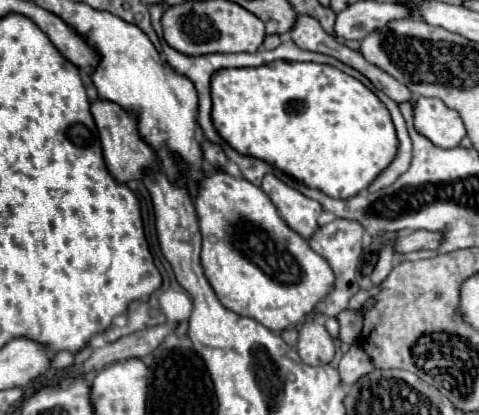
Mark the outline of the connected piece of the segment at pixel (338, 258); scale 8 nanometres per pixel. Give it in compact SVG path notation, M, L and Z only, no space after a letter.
M335 219L327 225L323 225L317 235L313 235L313 239L309 239L309 245L313 247L313 251L317 251L321 257L327 259L327 263L333 267L333 273L337 275L337 283L335 283L335 289L333 289L333 295L329 295L329 299L323 299L319 305L317 305L317 311L311 315L337 315L341 313L347 305L349 305L349 299L359 291L359 285L355 281L355 271L357 271L357 263L359 263L359 257L361 257L361 249L363 249L363 225L359 221L351 221L351 219Z

